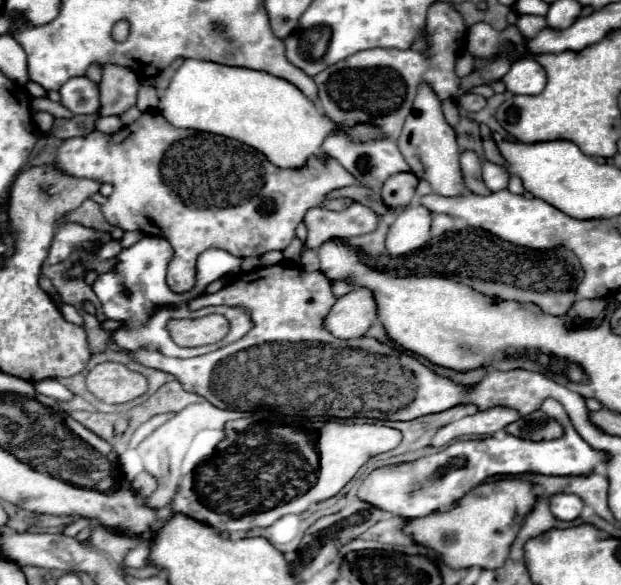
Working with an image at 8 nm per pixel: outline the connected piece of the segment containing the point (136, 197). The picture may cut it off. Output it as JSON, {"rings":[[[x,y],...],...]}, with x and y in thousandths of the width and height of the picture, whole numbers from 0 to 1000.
{"rings":[[[251,188],[229,191],[229,198],[184,229],[148,226],[132,236],[103,239],[84,274],[87,291],[97,291],[119,304],[148,304],[180,315],[180,332],[163,352],[167,373],[196,393],[229,393],[267,407],[280,424],[280,441],[271,455],[271,485],[280,499],[300,499],[312,492],[316,441],[335,424],[357,424],[377,438],[422,438],[435,427],[457,427],[473,407],[477,386],[490,366],[515,352],[528,328],[573,315],[573,304],[535,267],[499,270],[483,291],[448,287],[428,274],[415,256],[332,226],[287,222],[267,212],[264,198]]]}

